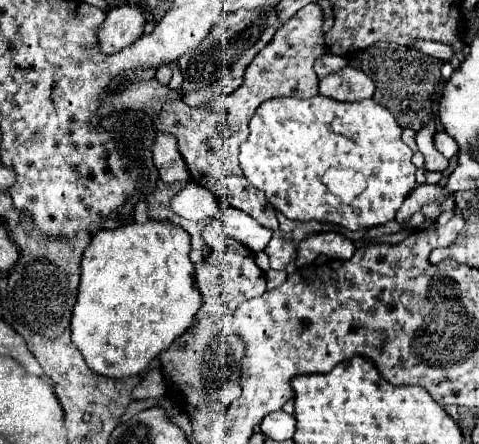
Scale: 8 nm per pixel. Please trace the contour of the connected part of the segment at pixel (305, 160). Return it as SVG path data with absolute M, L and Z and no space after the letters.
M313 96L307 100L297 100L297 98L273 98L267 100L263 106L257 108L255 116L249 122L249 138L245 140L245 144L241 146L241 154L239 154L239 162L241 162L241 170L245 174L245 178L259 190L265 192L267 200L273 204L275 210L279 210L285 218L289 220L301 220L301 222L309 222L309 220L319 220L319 222L331 222L337 226L343 226L347 230L361 230L361 228L375 228L375 226L385 226L387 222L395 220L395 214L401 206L401 202L413 192L413 186L417 186L415 182L415 166L411 164L411 148L401 140L403 128L395 122L393 114L389 110L385 110L383 106L375 104L373 100L359 100L359 102L339 102L333 98L325 98L325 96Z

